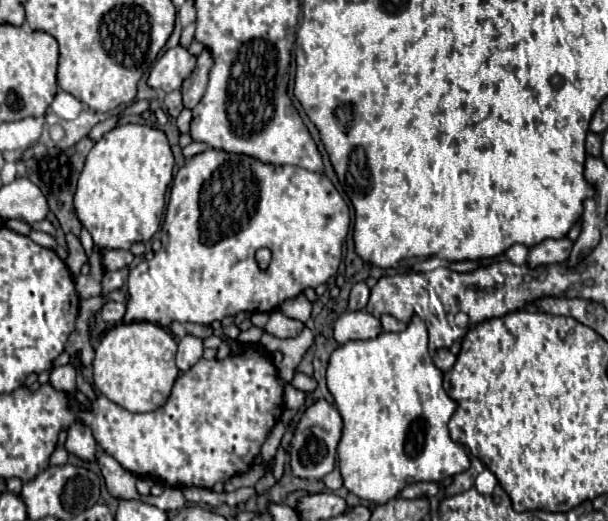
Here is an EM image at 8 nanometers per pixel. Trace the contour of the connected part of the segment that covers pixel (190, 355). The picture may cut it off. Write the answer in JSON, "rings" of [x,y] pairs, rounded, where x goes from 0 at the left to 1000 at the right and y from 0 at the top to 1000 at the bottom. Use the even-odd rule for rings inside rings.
{"rings":[[[304,643],[294,651],[291,704],[294,712],[311,712],[334,685],[334,651],[321,643]]]}

